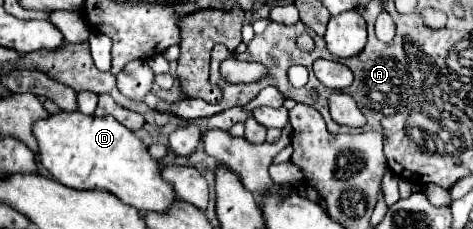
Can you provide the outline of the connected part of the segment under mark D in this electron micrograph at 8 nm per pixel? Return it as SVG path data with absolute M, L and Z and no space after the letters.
M57 113L33 125L33 135L39 141L41 165L51 177L73 189L103 189L113 193L123 203L141 213L165 213L175 203L173 187L161 179L163 163L153 159L147 145L133 135L115 117L93 117L75 113Z

